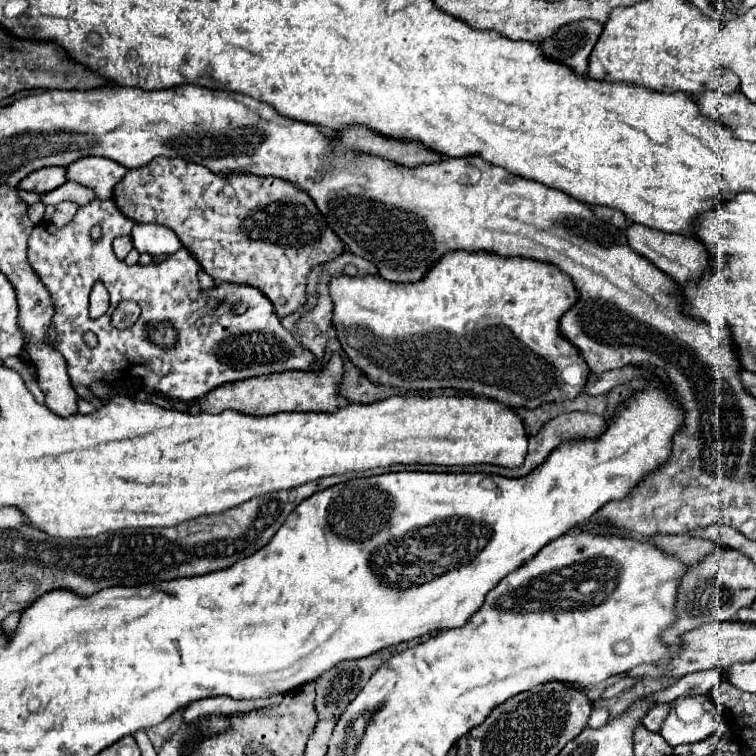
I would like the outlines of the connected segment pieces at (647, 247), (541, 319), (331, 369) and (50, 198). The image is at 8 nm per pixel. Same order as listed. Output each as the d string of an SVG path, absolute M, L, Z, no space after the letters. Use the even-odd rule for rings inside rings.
M631 225L627 231L627 239L629 245L643 255L645 259L649 259L657 269L661 269L663 273L667 273L671 279L675 279L679 285L687 283L687 281L695 281L699 279L699 275L703 275L707 271L707 267L711 267L709 263L709 251L705 249L703 243L699 243L695 237L687 237L687 235L679 235L679 233L663 233L645 225Z
M455 251L455 253L445 253L437 261L437 265L425 275L425 279L419 281L419 283L401 283L399 285L399 283L391 283L391 281L385 281L383 277L373 277L373 275L357 275L357 277L337 275L335 279L329 281L329 295L331 295L331 301L335 305L333 325L337 329L337 339L339 339L341 347L343 347L343 351L349 355L349 359L373 383L383 383L383 385L391 385L391 387L403 387L403 389L409 389L409 391L433 391L433 389L451 387L451 389L459 389L459 391L465 391L465 393L483 395L483 397L501 401L501 403L505 403L507 407L513 407L513 409L519 409L519 407L535 409L535 407L539 407L543 403L575 399L583 391L583 385L585 385L587 375L589 375L589 367L587 367L585 359L581 357L579 349L573 343L569 343L559 331L561 315L565 315L577 303L577 297L579 297L577 289L575 289L573 281L551 263L541 263L541 261L523 259L523 257L505 259L505 257L499 257L499 255L493 255L493 253ZM571 363L577 363L577 365L583 367L583 381L581 381L581 385L575 385L575 387L565 383L563 377L561 377L563 369L569 367Z
M333 355L331 361L321 371L283 371L263 377L251 377L243 381L233 381L213 389L211 393L199 399L199 407L205 413L221 413L227 409L245 413L245 415L273 415L281 411L335 411L339 383L343 375L343 363L339 355Z
M67 181L63 187L59 187L59 189L51 191L51 193L47 193L47 195L43 195L43 203L45 205L49 205L49 203L57 205L61 201L73 201L79 207L85 207L87 203L95 201L95 191L91 191L91 187L83 187L79 183Z

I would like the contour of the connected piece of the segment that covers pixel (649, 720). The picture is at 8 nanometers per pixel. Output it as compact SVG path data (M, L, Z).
M655 705L655 707L651 707L651 711L647 711L647 714L642 721L642 725L647 731L657 733L667 713L669 713L669 705Z

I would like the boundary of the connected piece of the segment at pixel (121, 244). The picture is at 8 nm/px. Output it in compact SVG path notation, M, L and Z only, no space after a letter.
M127 235L127 237L117 237L117 239L113 241L113 249L115 249L115 255L117 255L119 259L125 259L127 253L133 249L131 237L129 237L129 235Z

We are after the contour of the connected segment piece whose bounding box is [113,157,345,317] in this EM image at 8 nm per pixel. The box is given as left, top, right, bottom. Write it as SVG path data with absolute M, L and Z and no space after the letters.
M155 157L149 165L129 169L113 191L117 207L137 223L159 223L177 233L183 247L193 253L207 275L217 281L245 283L263 291L279 317L293 315L307 303L307 275L315 265L337 259L345 247L331 231L313 199L289 181L259 175L217 175L203 165L179 157Z

